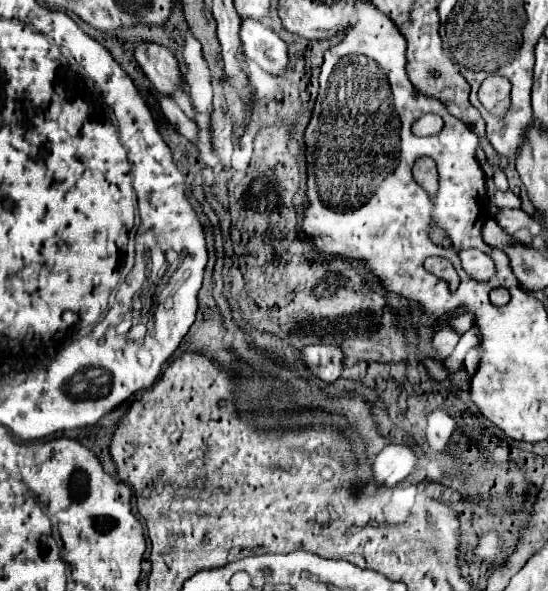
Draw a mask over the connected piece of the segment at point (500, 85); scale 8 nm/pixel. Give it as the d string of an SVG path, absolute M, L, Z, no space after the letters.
M487 76L479 86L479 102L491 112L493 116L503 118L509 110L511 102L511 84L505 76Z

